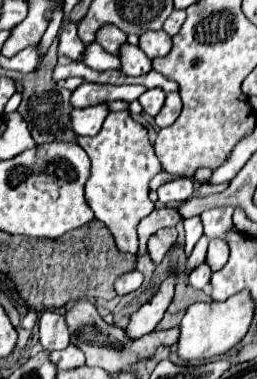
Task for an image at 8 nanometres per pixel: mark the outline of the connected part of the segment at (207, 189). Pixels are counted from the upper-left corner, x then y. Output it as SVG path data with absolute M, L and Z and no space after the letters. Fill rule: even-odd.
M230 182L221 183L221 184L201 184L198 186L198 188L194 191L193 196L208 196L220 193L224 191Z

